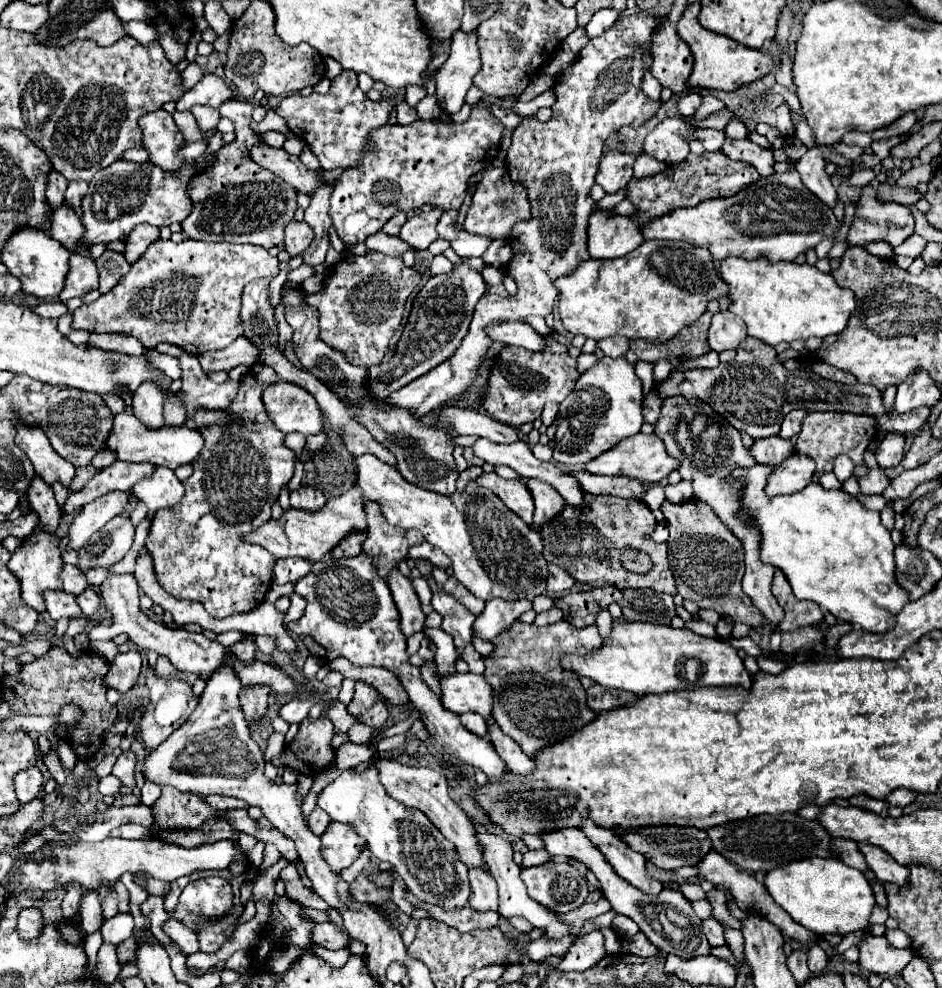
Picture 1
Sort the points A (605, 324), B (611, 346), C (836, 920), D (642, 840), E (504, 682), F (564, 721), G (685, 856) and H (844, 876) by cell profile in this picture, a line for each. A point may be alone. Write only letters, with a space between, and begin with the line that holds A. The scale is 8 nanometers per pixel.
A
B
C H
D G
E F

